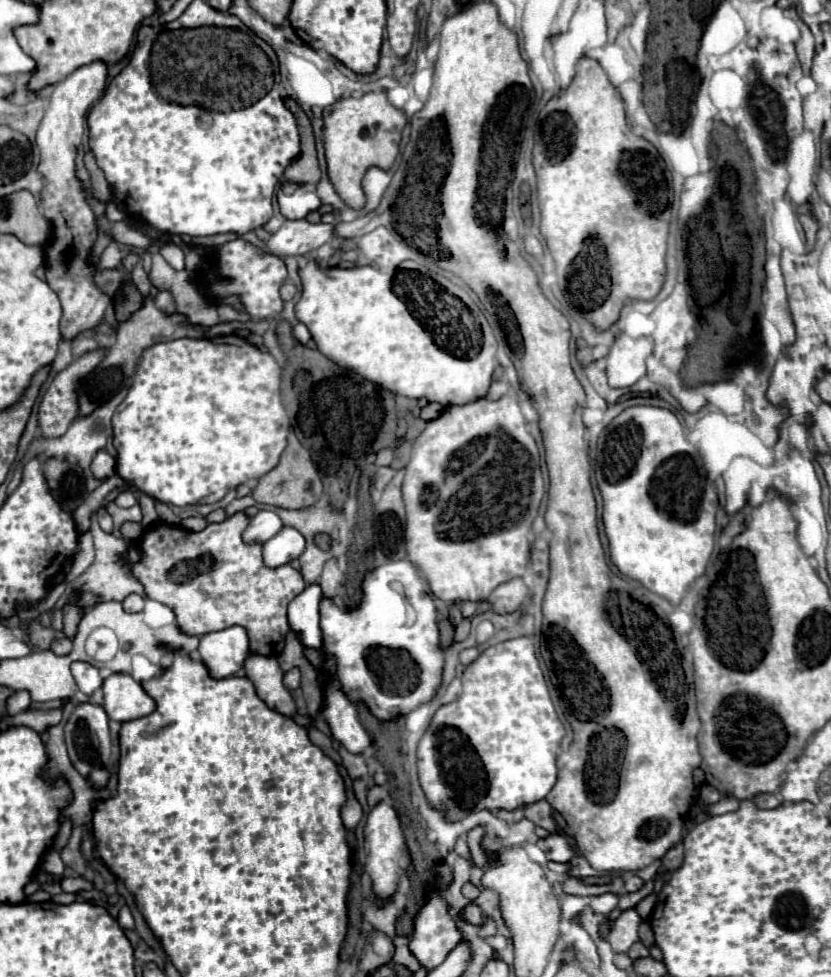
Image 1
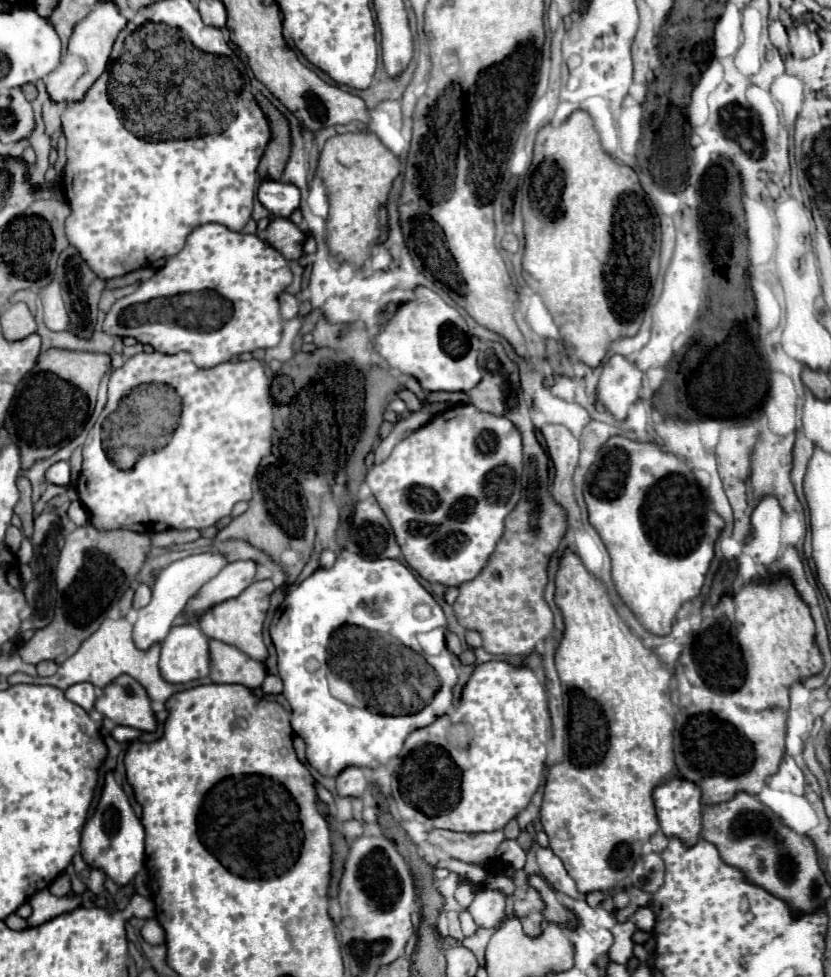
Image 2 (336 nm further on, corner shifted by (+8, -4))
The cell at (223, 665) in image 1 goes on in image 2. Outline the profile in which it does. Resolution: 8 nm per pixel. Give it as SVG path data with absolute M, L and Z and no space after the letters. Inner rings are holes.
M198 625L170 629L162 641L160 671L170 683L188 683L210 673L210 639Z

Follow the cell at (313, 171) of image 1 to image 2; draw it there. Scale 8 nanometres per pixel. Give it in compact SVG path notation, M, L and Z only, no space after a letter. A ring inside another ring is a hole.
M258 95L256 101L262 107L262 111L266 113L266 117L270 119L270 129L272 129L272 139L268 143L268 149L262 157L262 161L260 161L258 175L266 181L268 179L280 181L284 167L290 159L290 149L292 149L290 125L288 125L288 119L264 95Z

